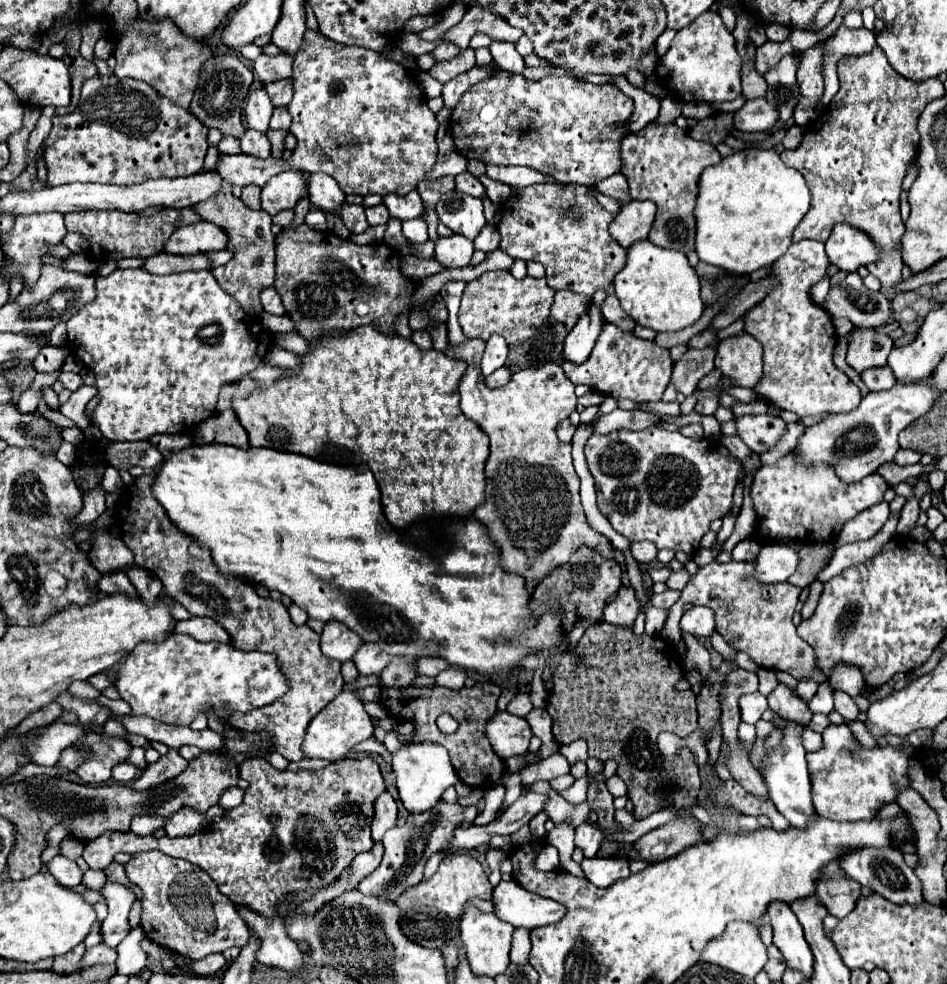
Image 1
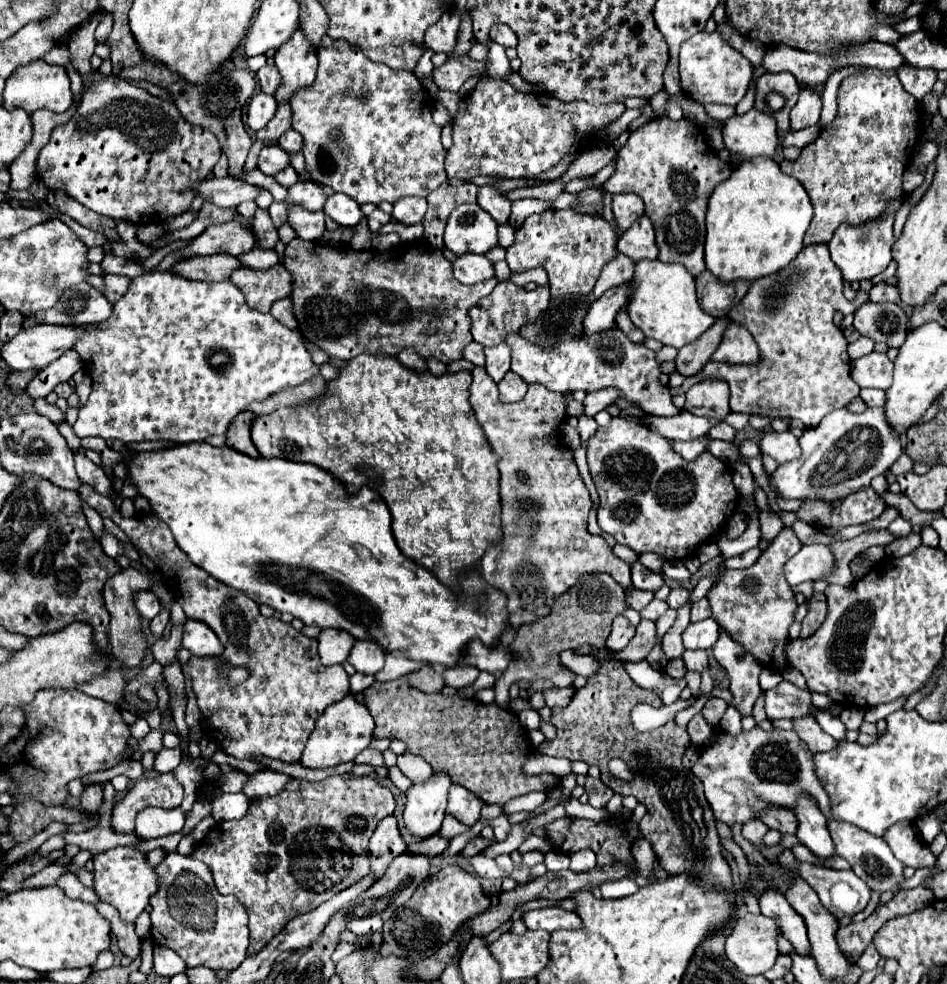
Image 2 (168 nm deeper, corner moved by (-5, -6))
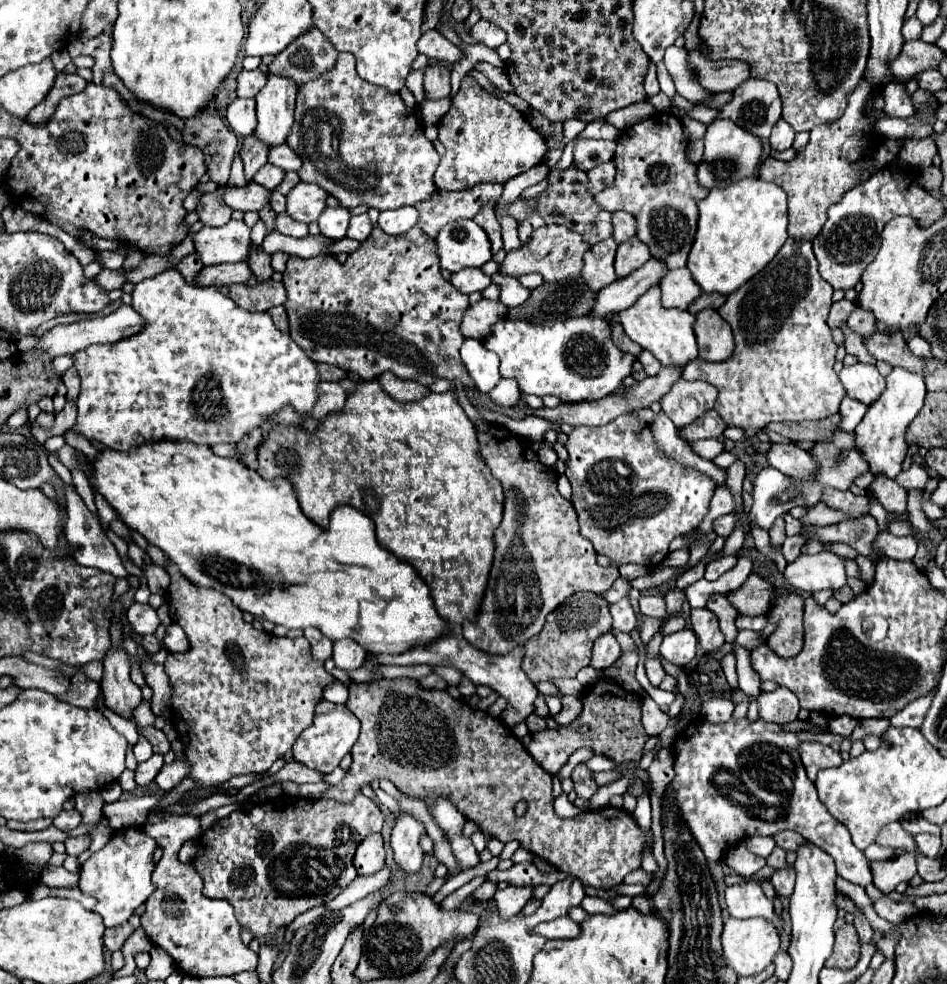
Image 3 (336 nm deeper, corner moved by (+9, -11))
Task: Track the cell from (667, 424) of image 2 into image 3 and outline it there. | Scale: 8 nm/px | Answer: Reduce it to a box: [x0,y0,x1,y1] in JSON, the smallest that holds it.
[678,410,726,442]

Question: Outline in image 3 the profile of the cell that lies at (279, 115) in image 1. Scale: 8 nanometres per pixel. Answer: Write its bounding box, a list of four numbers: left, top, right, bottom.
[268,144,302,172]

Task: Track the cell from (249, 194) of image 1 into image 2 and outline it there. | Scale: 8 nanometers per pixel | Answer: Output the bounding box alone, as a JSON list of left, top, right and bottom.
[252,209,278,249]

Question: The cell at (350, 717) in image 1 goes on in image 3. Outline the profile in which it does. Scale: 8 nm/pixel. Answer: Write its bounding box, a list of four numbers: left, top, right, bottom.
[292,700,360,774]

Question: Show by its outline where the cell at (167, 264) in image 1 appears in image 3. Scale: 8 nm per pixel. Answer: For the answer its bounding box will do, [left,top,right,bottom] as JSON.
[196,262,250,286]

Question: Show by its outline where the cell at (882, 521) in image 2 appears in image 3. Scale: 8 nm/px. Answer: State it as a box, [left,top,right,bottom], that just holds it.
[812,514,878,556]

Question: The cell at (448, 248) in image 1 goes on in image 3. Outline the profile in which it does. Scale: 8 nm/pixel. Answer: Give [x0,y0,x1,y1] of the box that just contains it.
[450,268,492,294]

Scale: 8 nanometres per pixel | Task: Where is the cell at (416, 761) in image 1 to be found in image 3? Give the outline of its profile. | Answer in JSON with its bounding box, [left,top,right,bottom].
[392,812,426,872]

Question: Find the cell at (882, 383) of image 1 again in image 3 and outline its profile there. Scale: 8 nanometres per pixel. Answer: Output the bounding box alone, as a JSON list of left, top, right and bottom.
[840,396,868,432]

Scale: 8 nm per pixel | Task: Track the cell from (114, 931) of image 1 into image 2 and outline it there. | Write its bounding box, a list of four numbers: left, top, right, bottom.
[94,845,160,921]

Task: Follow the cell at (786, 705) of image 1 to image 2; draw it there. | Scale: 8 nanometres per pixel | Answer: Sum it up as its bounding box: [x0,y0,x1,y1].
[792,715,838,753]

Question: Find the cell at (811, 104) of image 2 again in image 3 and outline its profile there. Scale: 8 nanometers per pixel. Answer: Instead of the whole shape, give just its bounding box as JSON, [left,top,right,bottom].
[770,118,796,150]

